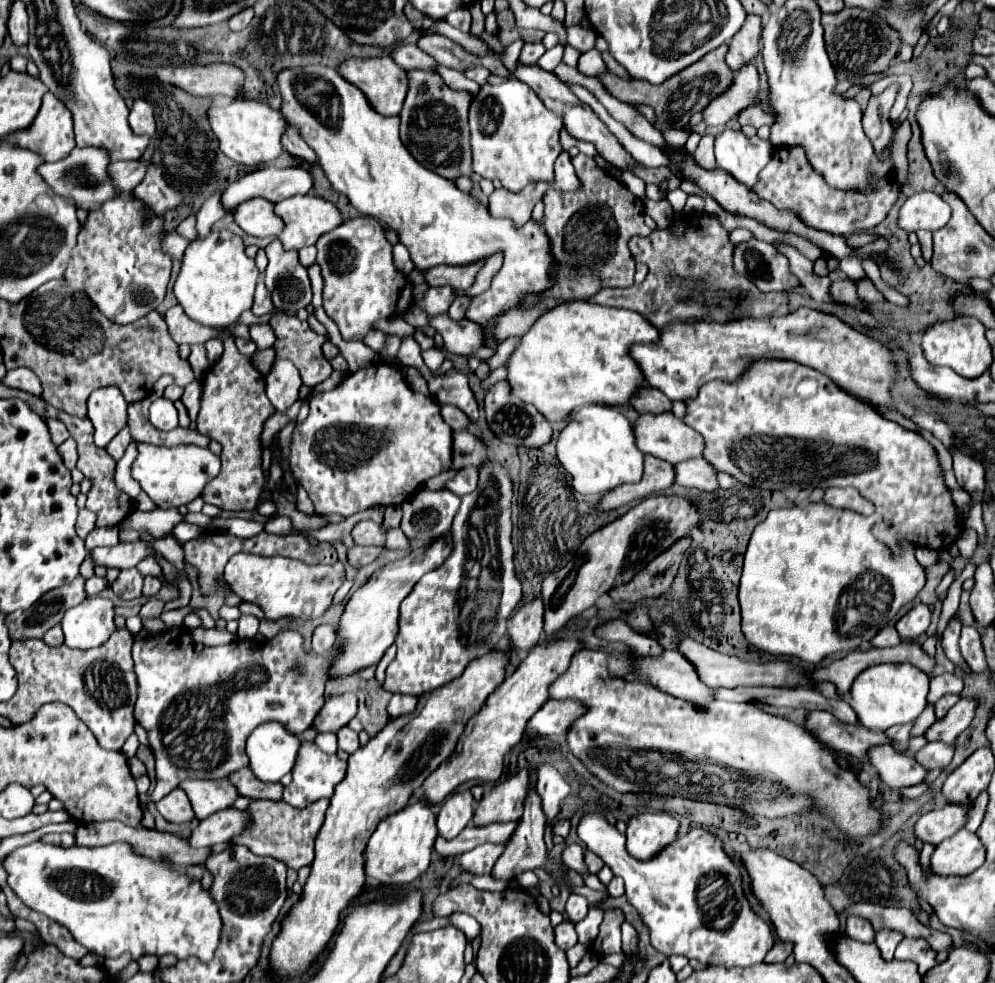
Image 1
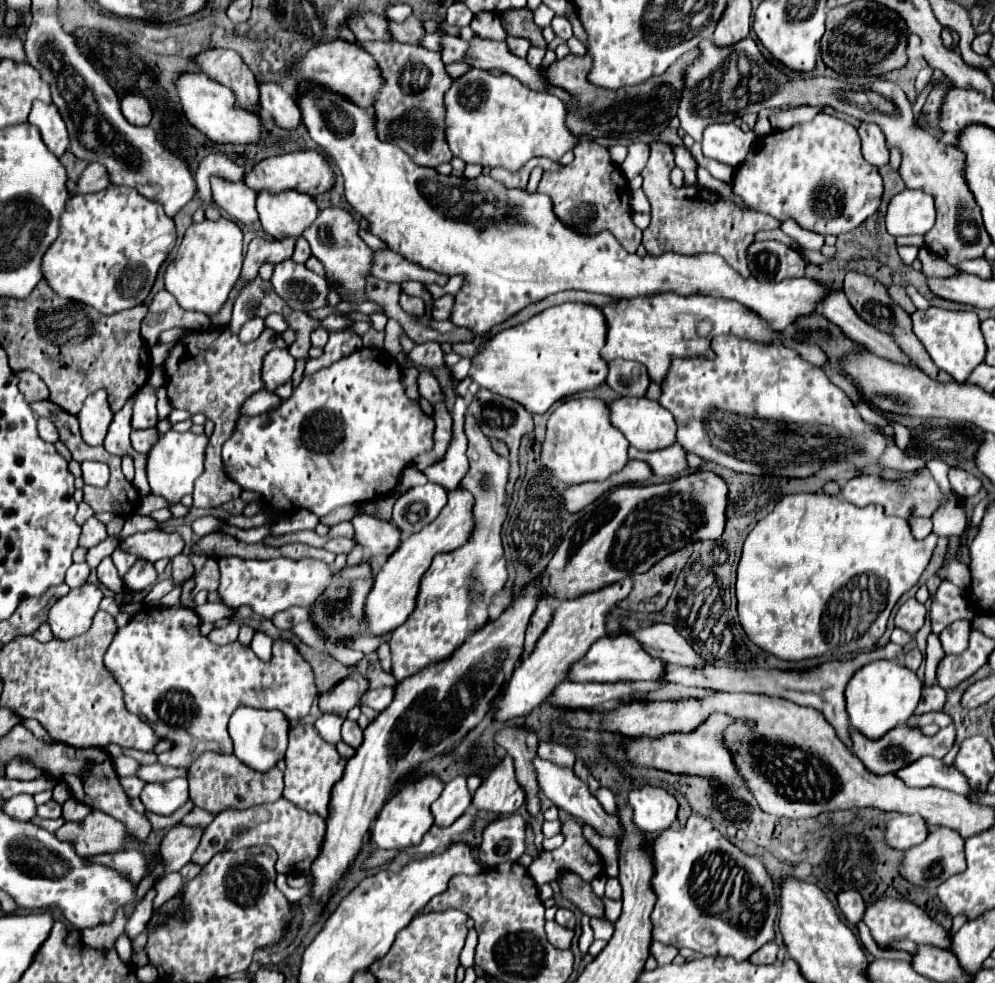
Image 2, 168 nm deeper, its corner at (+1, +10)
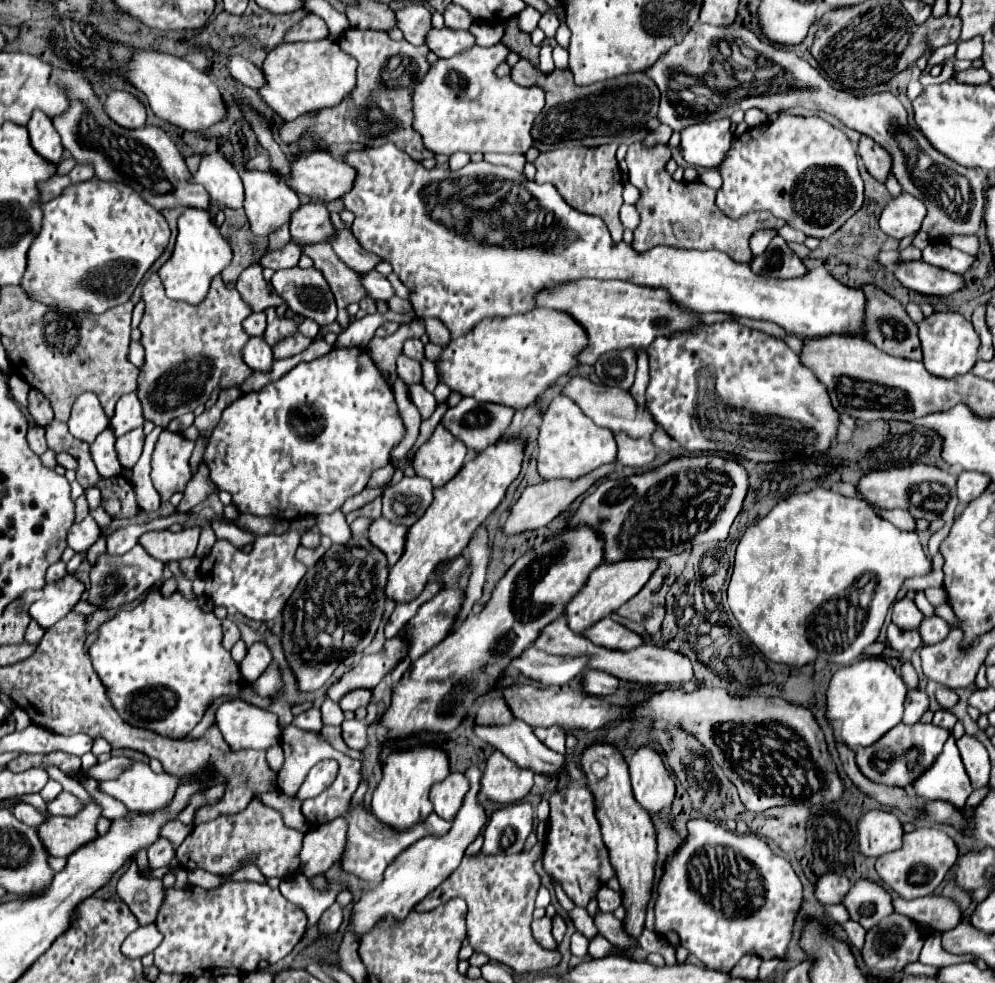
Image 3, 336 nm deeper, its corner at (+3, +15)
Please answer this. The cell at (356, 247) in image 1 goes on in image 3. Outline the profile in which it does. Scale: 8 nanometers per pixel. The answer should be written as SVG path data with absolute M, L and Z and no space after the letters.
M304 204L292 214L290 234L302 244L318 244L332 242L336 238L336 228L324 204Z

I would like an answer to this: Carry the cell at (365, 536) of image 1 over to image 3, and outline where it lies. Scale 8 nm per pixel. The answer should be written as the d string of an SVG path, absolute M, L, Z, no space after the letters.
M378 518L368 528L368 540L386 554L388 566L392 566L398 562L398 558L404 552L406 532L408 532L408 528L392 524L390 520Z

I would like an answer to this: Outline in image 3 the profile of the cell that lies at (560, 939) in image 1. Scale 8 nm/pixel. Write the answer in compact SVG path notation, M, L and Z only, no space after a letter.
M548 916L532 922L532 934L542 948L546 948L546 950L556 950L558 948L556 940L552 940L552 920Z

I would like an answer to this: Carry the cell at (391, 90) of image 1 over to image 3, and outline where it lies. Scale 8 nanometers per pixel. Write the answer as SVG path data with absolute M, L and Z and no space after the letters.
M336 38L280 44L264 60L266 86L260 88L260 94L282 120L290 122L306 112L340 104L352 92L352 86L356 86L356 68L356 60L340 50Z

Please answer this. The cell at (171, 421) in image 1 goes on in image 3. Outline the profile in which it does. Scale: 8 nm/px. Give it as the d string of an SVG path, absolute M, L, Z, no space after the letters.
M130 392L128 396L122 396L116 404L114 418L110 420L110 426L114 428L116 436L122 436L134 428L140 428L144 424L144 412L140 412L140 398L136 392Z

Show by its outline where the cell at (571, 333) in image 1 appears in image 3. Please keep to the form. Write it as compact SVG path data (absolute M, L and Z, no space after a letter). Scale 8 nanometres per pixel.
M534 308L526 314L484 320L466 336L452 340L440 356L438 370L442 380L462 396L522 410L534 404L558 378L580 366L578 352L586 344L584 328L568 312Z

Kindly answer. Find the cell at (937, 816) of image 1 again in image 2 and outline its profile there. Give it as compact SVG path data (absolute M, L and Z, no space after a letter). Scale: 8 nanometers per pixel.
M898 815L886 823L884 843L892 849L906 851L928 837L928 827L920 817L914 815Z

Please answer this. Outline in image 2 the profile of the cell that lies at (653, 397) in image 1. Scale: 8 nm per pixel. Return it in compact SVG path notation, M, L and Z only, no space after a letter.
M622 359L608 361L606 385L614 389L618 395L642 397L648 389L648 383L650 377L642 365L634 361L622 361Z

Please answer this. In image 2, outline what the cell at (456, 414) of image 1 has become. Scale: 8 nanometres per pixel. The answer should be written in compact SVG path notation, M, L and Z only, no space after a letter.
M420 371L418 373L418 391L424 399L428 399L430 403L434 401L442 401L442 393L440 393L440 385L434 379L434 375L430 375L428 371Z

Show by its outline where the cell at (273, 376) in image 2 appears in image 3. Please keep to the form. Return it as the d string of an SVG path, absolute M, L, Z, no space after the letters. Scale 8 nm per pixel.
M252 338L242 350L244 362L256 372L270 372L274 364L274 352L262 338Z

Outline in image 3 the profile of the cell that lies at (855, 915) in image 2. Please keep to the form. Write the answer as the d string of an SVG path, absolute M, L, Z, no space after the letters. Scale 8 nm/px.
M828 872L816 882L816 898L822 904L840 904L848 894L848 888L852 888L852 882L846 876Z

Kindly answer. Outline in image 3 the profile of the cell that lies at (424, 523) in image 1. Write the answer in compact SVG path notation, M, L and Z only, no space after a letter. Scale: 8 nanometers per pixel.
M414 476L402 478L396 486L386 488L382 498L382 516L392 524L410 528L418 522L434 500L434 486L430 480Z

